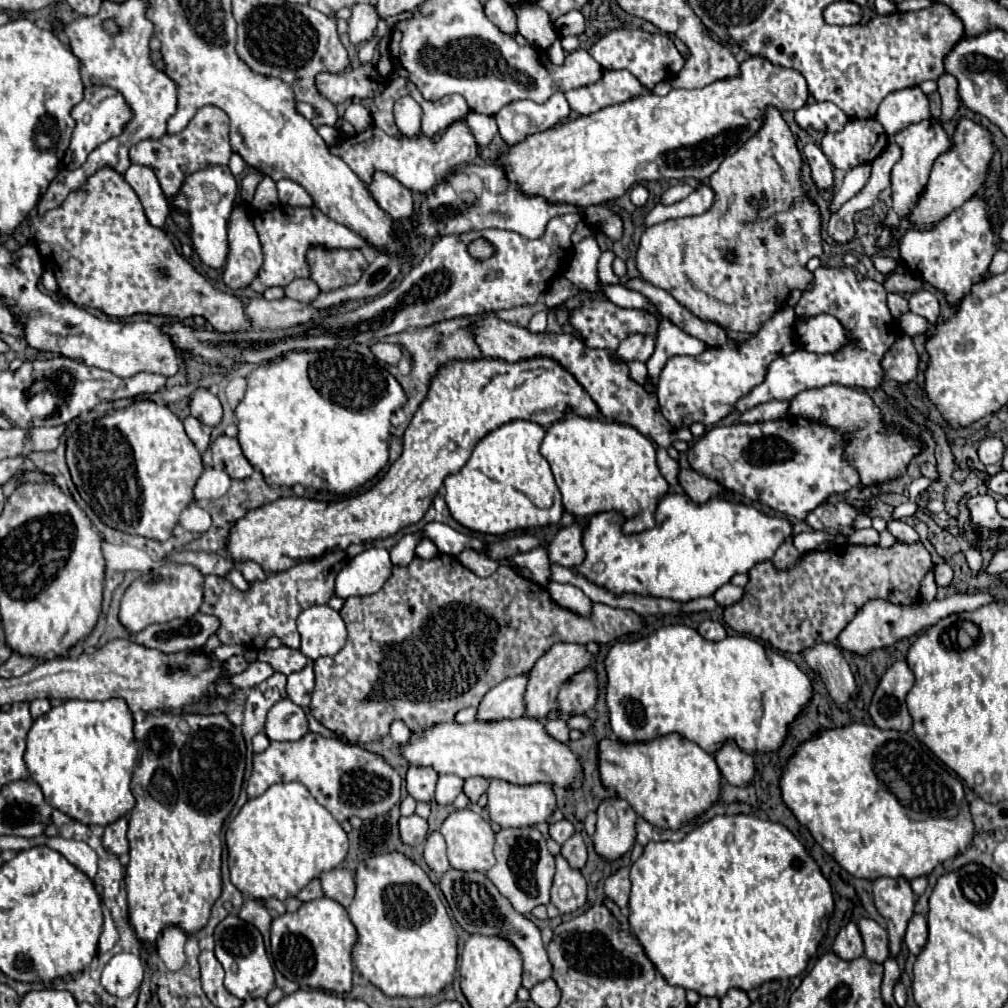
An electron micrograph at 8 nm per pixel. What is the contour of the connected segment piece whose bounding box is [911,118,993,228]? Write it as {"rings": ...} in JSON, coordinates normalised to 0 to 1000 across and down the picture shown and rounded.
{"rings":[[[953,117],[949,123],[949,129],[947,129],[947,143],[945,143],[943,151],[932,155],[932,159],[926,163],[918,192],[914,194],[908,210],[904,212],[906,222],[910,226],[922,226],[928,220],[932,220],[936,214],[939,214],[941,210],[951,206],[965,192],[969,192],[979,175],[979,165],[981,165],[983,157],[985,157],[983,133],[975,125],[971,125],[959,117]]]}

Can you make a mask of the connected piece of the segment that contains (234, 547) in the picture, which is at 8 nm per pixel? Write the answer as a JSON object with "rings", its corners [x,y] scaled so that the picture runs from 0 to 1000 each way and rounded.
{"rings":[[[531,353],[531,355],[513,357],[513,359],[503,359],[497,355],[445,357],[439,363],[436,363],[434,371],[428,375],[424,393],[402,427],[400,450],[388,460],[388,464],[370,484],[366,484],[360,490],[332,496],[332,498],[316,498],[316,496],[295,494],[295,492],[277,494],[269,500],[263,500],[255,506],[245,508],[245,512],[239,514],[229,526],[225,546],[233,558],[251,556],[263,567],[265,565],[275,567],[275,565],[289,563],[295,558],[316,554],[320,552],[320,548],[326,548],[330,544],[344,546],[348,540],[356,540],[364,536],[380,536],[384,532],[390,532],[398,524],[414,520],[422,512],[434,486],[439,480],[439,474],[443,470],[455,468],[461,462],[471,440],[481,431],[485,431],[487,427],[511,415],[525,417],[539,425],[545,425],[551,417],[555,417],[555,413],[561,413],[563,409],[574,409],[574,413],[592,413],[594,405],[584,393],[584,389],[570,377],[570,373],[549,355]]]}

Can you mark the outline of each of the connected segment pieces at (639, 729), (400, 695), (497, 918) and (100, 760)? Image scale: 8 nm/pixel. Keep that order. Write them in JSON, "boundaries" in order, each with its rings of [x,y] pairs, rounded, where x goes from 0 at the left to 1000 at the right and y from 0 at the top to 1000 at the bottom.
{"boundaries":[[[[680,619],[658,621],[636,635],[610,637],[600,651],[600,665],[600,696],[606,722],[614,734],[642,736],[672,726],[678,732],[691,736],[703,748],[707,748],[721,732],[727,732],[741,748],[771,744],[777,738],[781,720],[807,688],[803,673],[773,645],[765,641],[759,643],[753,635],[737,629],[721,631],[717,637],[703,637],[689,623]]],[[[436,550],[430,556],[412,552],[406,562],[392,562],[376,587],[344,593],[336,609],[344,619],[346,633],[334,651],[313,655],[313,687],[307,702],[324,724],[346,738],[382,732],[392,712],[402,714],[410,726],[424,722],[424,718],[447,716],[455,704],[475,700],[479,690],[495,677],[527,667],[529,659],[551,637],[606,639],[610,633],[638,623],[638,613],[634,611],[632,615],[626,605],[588,597],[586,609],[576,611],[555,601],[543,583],[515,571],[505,562],[495,562],[491,569],[475,573],[451,552],[443,550]]],[[[447,861],[445,865],[441,865],[438,869],[438,883],[447,899],[449,909],[453,911],[453,915],[459,919],[461,925],[503,929],[503,933],[507,933],[511,937],[511,940],[515,940],[519,954],[521,954],[519,956],[519,978],[523,982],[527,982],[533,974],[547,968],[547,956],[543,952],[543,942],[537,935],[535,921],[525,911],[511,905],[507,901],[505,893],[495,887],[495,883],[487,877],[487,873],[483,873],[483,869],[479,865],[455,865],[455,863]]],[[[66,694],[33,716],[27,728],[25,758],[49,800],[86,819],[108,819],[134,800],[128,778],[136,750],[132,710],[124,694]]]]}

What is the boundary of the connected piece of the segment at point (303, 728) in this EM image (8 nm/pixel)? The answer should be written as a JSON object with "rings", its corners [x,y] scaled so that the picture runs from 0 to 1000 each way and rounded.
{"rings":[[[287,692],[277,694],[265,708],[263,730],[275,736],[293,736],[307,726],[301,702],[291,698]]]}

